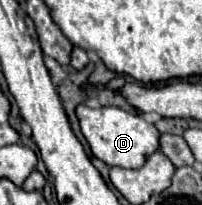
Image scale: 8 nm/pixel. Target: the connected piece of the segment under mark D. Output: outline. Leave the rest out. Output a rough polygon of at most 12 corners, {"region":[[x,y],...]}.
{"region":[[78,106],[92,154],[142,168],[160,132],[116,106]]}

